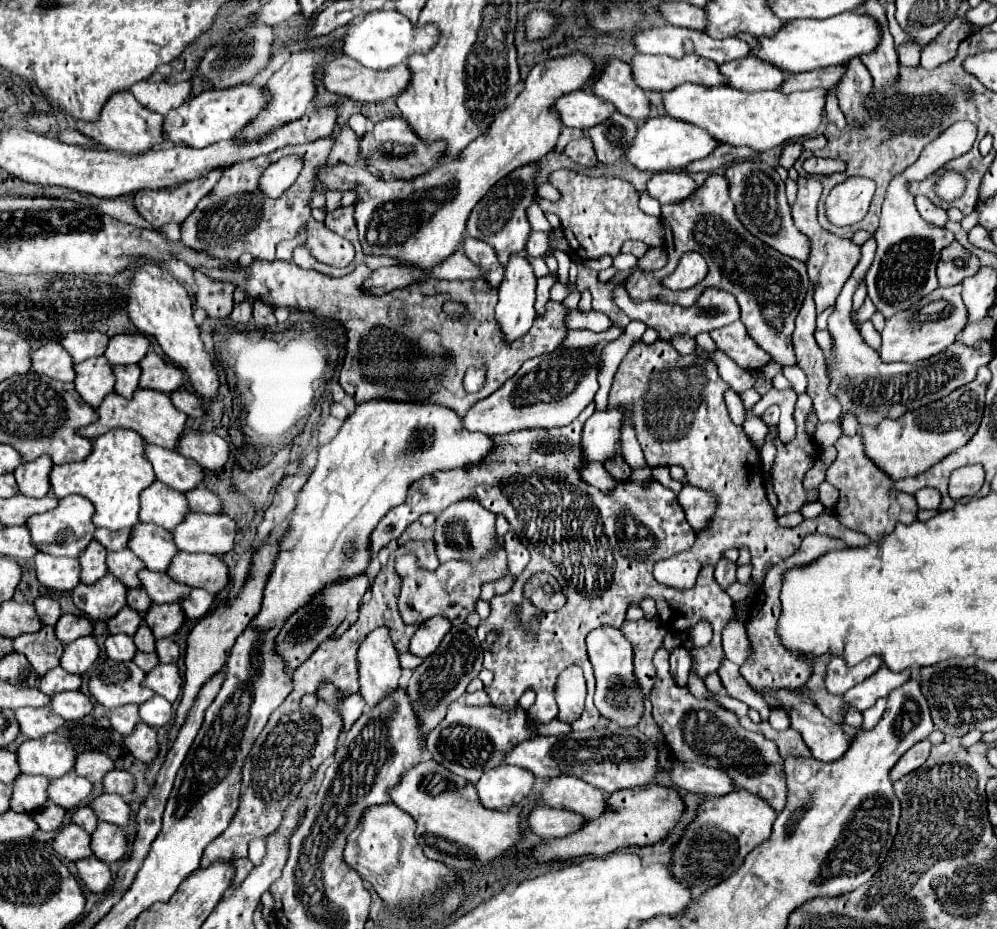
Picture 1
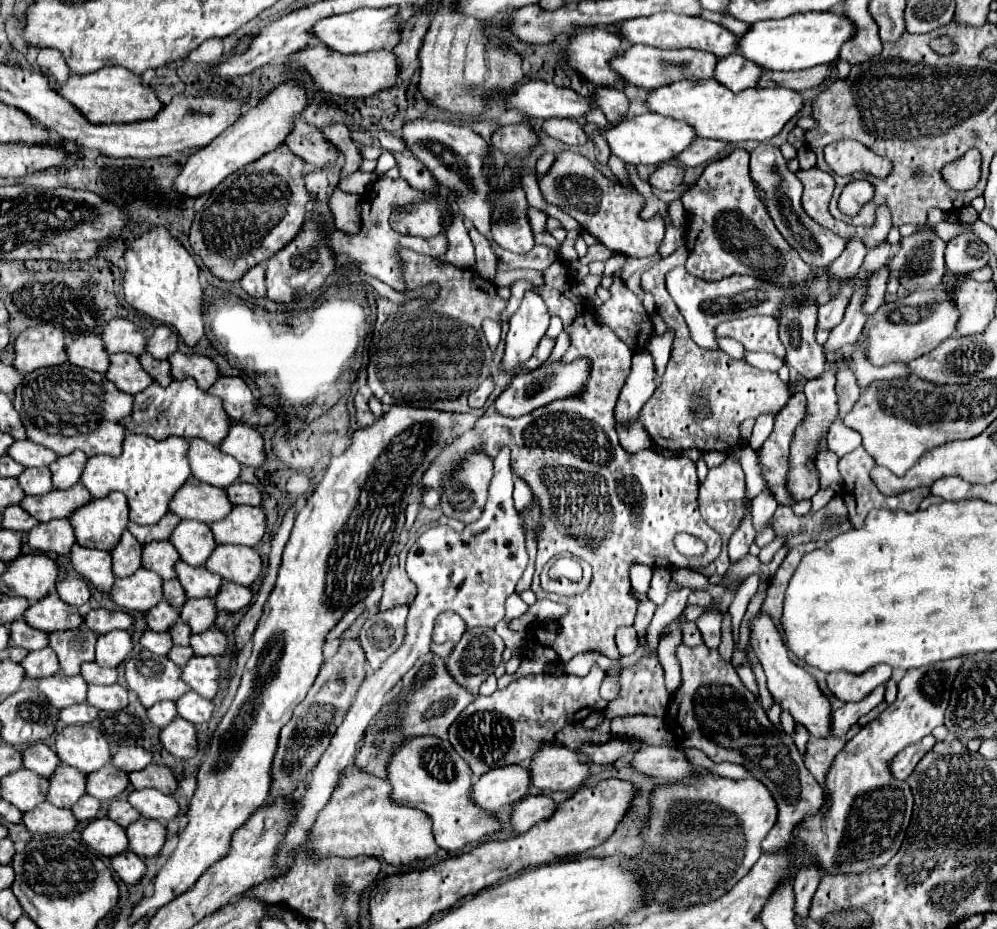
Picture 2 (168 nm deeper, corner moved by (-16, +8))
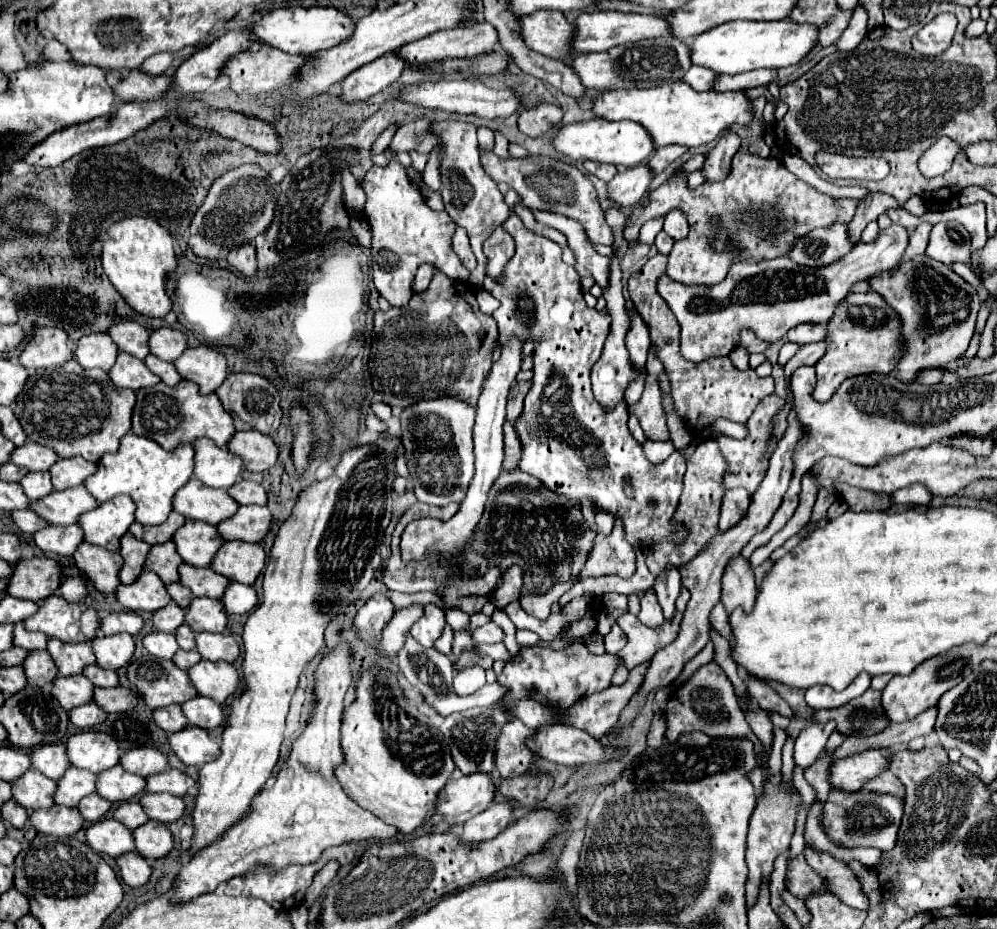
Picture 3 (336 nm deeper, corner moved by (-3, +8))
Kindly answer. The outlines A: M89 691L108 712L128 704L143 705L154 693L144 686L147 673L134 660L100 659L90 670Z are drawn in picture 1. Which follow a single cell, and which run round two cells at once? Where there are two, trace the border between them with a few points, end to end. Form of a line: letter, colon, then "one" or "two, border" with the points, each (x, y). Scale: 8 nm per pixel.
A: one

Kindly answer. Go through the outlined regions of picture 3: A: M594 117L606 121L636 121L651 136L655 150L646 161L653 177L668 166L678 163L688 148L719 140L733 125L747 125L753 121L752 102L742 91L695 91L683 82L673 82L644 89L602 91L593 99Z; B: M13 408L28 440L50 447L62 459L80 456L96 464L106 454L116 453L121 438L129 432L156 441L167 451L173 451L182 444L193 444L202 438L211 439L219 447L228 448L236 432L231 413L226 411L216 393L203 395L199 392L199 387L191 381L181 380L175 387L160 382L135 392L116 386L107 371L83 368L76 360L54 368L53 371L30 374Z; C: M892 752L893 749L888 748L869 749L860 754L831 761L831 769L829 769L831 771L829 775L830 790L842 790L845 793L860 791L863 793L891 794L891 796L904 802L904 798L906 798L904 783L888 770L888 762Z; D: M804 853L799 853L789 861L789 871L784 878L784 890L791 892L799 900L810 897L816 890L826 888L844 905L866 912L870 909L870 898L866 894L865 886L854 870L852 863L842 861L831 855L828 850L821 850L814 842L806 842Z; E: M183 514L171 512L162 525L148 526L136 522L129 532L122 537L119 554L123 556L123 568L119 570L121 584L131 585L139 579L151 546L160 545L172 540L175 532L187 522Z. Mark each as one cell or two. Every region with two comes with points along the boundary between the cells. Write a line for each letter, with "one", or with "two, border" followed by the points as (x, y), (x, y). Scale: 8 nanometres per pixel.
A: two, border (687, 148), (684, 145), (668, 144), (655, 149)
B: two, border (136, 392), (133, 412), (130, 431)
C: two, border (887, 770), (885, 769), (871, 777), (859, 790)
D: two, border (803, 853), (803, 859), (806, 864), (819, 877), (824, 887)
E: two, border (129, 532), (141, 539), (152, 545)

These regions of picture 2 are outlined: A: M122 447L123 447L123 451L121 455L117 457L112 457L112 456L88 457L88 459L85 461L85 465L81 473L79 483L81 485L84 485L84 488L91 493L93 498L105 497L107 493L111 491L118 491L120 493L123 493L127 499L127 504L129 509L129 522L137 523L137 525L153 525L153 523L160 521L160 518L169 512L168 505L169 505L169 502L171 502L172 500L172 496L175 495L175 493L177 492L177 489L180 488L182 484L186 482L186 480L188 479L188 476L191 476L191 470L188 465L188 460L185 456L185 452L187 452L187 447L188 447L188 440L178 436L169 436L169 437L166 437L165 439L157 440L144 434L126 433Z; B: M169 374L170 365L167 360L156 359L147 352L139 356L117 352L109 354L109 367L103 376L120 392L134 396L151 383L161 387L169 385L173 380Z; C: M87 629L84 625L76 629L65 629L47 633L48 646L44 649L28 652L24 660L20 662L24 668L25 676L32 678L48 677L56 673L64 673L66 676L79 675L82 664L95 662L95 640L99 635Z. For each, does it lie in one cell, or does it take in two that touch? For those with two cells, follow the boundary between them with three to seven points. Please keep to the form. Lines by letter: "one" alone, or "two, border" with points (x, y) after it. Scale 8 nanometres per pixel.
A: one
B: two, border (138, 356), (137, 360), (141, 368), (153, 382)
C: two, border (48, 645), (57, 657), (60, 671)

